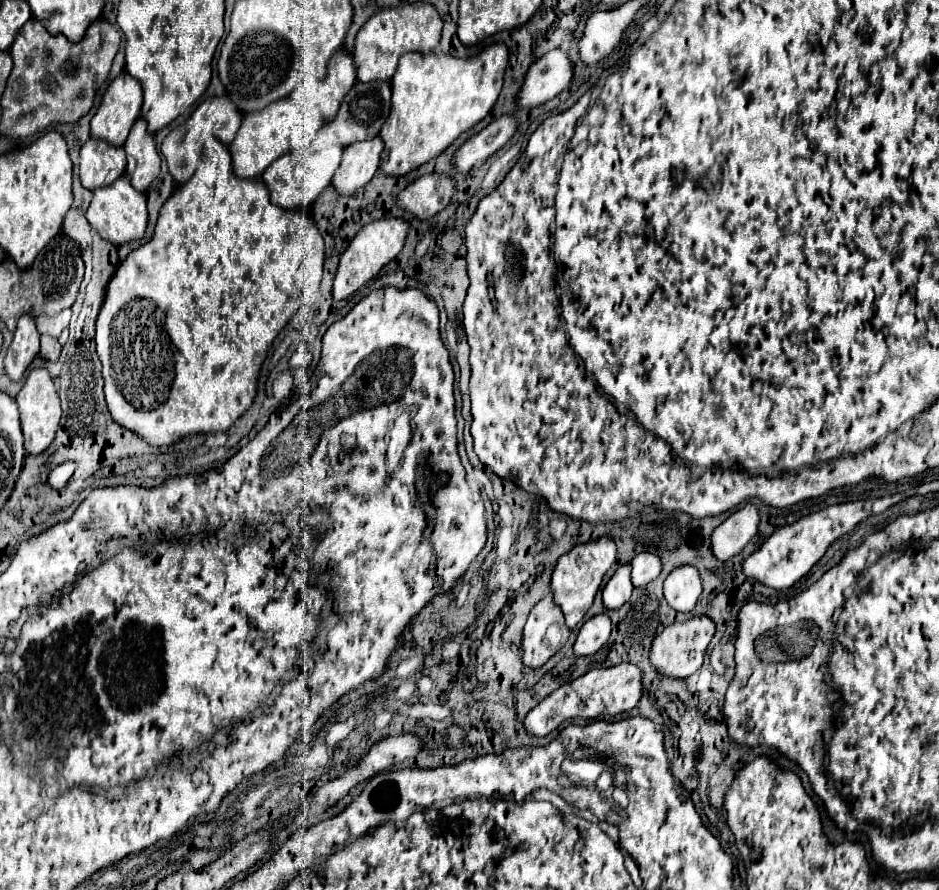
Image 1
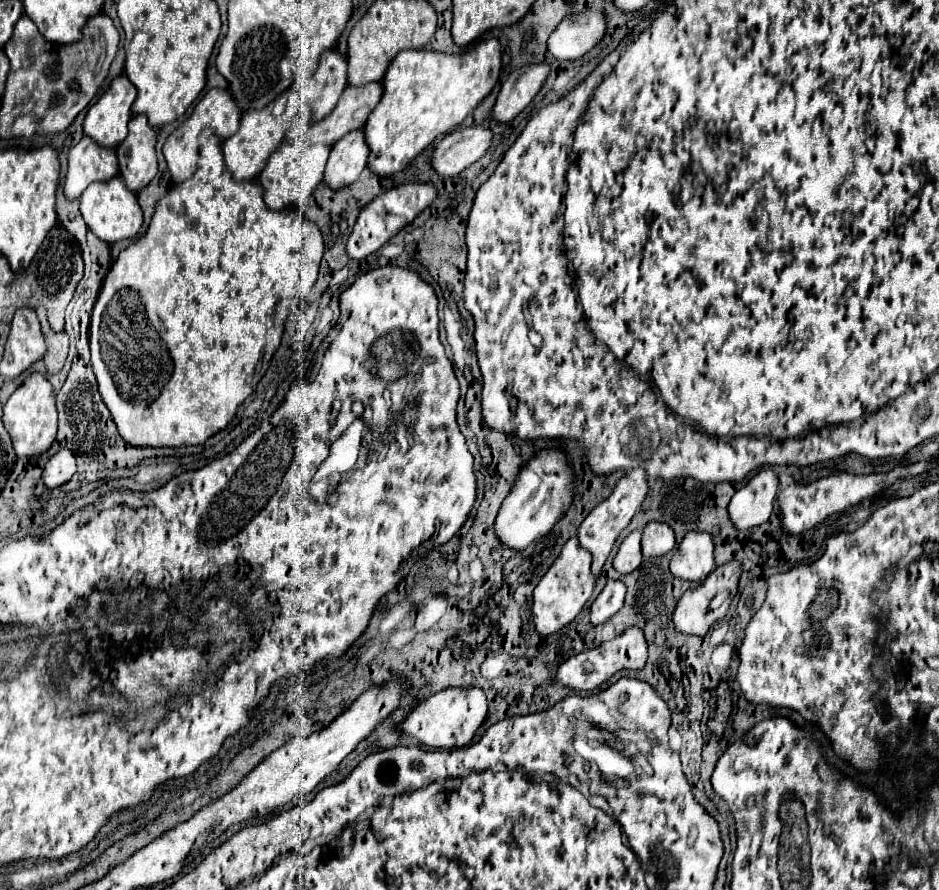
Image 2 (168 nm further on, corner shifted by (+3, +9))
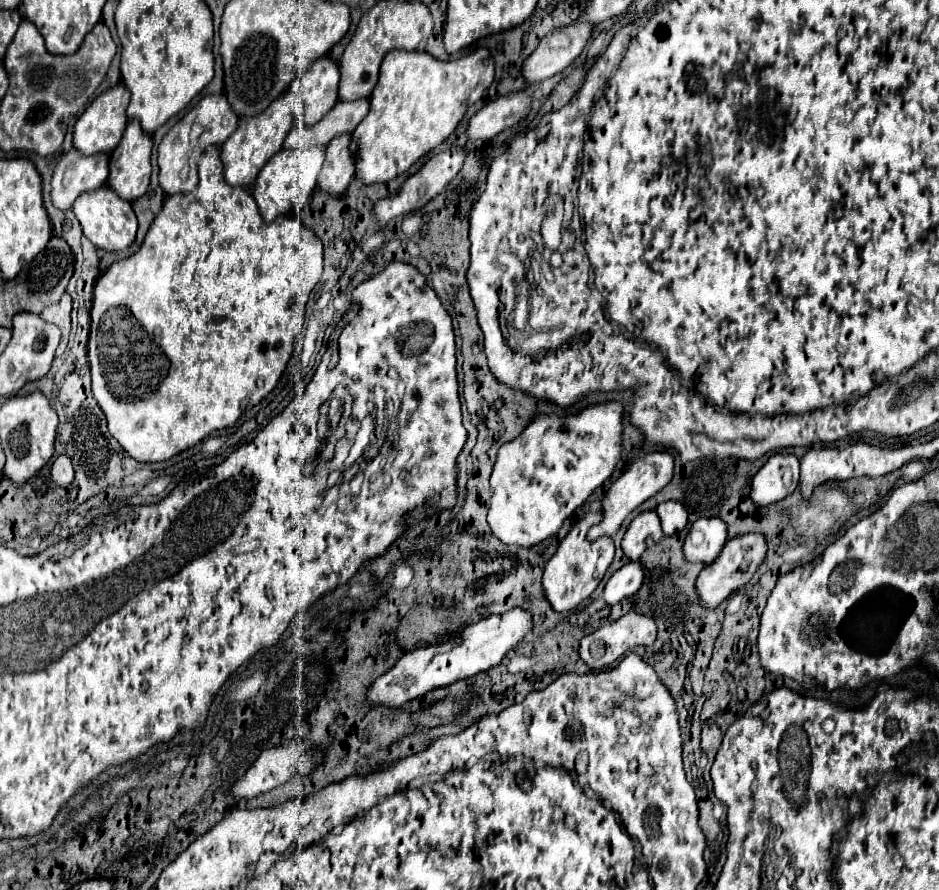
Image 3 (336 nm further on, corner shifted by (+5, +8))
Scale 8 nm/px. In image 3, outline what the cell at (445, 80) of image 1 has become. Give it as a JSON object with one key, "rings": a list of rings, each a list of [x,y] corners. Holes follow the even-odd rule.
{"rings":[[[476,48],[468,56],[442,62],[428,52],[392,50],[384,56],[380,66],[380,80],[370,96],[370,112],[352,132],[350,150],[356,158],[356,178],[362,184],[380,184],[404,174],[414,162],[418,162],[432,148],[440,146],[458,126],[468,106],[484,98],[486,90],[494,82],[494,60],[486,48]]]}

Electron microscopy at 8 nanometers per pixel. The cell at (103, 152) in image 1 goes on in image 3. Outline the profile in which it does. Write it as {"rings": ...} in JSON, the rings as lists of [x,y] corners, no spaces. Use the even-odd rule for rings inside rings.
{"rings":[[[72,148],[54,168],[52,202],[58,210],[70,210],[82,192],[102,188],[106,180],[108,154],[84,156]]]}

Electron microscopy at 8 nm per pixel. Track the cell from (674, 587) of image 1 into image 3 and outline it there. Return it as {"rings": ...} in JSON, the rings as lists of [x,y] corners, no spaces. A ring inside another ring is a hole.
{"rings":[[[700,518],[696,520],[684,540],[684,560],[702,562],[710,566],[720,556],[726,540],[726,526],[720,518]]]}

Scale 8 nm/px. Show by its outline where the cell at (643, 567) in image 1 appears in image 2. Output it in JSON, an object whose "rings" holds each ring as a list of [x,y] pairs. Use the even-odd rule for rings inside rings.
{"rings":[[[652,521],[642,531],[642,553],[644,557],[666,555],[676,545],[676,535],[668,523]]]}

